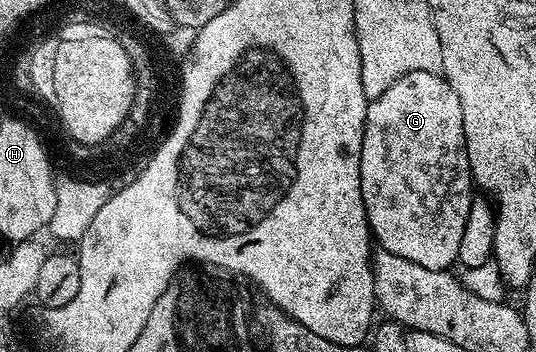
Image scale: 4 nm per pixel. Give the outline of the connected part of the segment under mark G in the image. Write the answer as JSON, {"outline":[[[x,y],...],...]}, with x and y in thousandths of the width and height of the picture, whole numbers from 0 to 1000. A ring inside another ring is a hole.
{"outline":[[[769,205],[744,222],[744,233],[737,233],[737,244],[718,256],[707,278],[687,287],[681,310],[681,366],[677,369],[677,426],[670,460],[670,506],[674,509],[681,616],[688,634],[694,679],[709,713],[728,716],[759,744],[771,744],[774,756],[785,756],[806,773],[828,773],[843,764],[847,759],[843,750],[854,747],[856,688],[864,676],[864,642],[871,642],[871,608],[886,565],[886,526],[875,480],[871,415],[864,392],[864,313],[856,313],[856,278],[849,278],[849,256],[841,256],[841,244],[830,230],[828,216],[812,205]]]}

